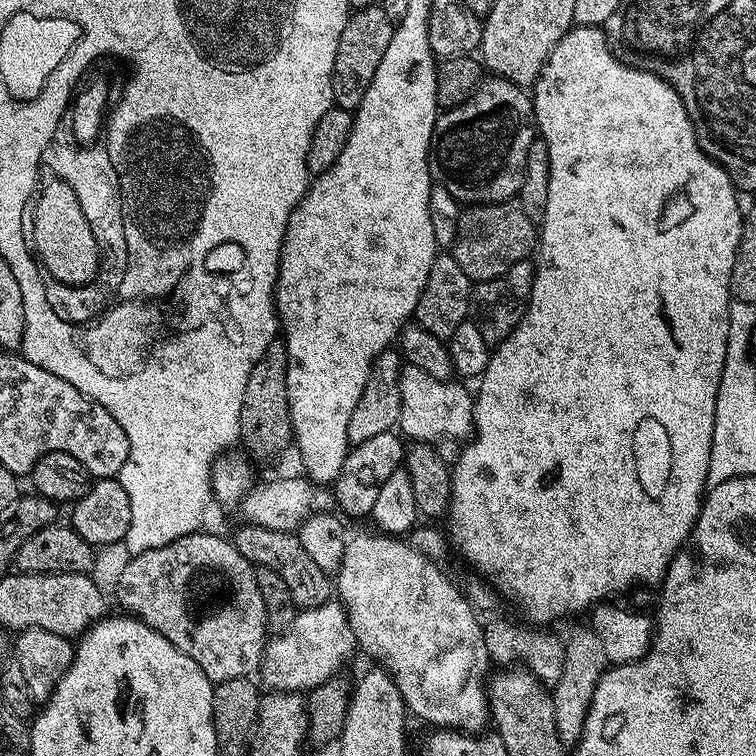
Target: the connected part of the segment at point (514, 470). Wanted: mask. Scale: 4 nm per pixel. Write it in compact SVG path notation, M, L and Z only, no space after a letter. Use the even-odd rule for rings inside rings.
M574 26L554 46L546 66L540 71L540 76L534 85L531 93L532 111L534 113L534 124L538 129L539 135L546 142L548 147L548 161L550 162L550 194L548 195L548 205L544 215L543 224L538 228L538 256L540 260L535 261L536 277L534 278L534 290L530 298L526 301L526 311L521 315L518 326L508 335L501 344L495 345L491 349L488 357L486 370L479 377L480 389L475 389L474 403L472 405L472 422L474 425L474 439L465 443L460 449L460 457L456 463L451 465L452 469L452 505L448 508L446 517L447 535L456 543L460 550L461 558L470 564L474 571L481 577L486 578L487 583L496 589L501 597L509 596L514 603L520 607L520 612L525 621L532 626L552 626L555 620L560 620L563 616L572 616L575 612L580 612L583 608L591 609L597 602L603 601L603 596L611 588L632 588L635 584L656 584L659 585L668 573L668 568L672 564L672 557L683 548L688 541L688 535L692 532L692 526L696 523L700 506L704 502L706 489L709 487L708 471L710 470L710 446L714 438L714 406L718 398L718 386L724 371L726 362L726 342L728 341L728 306L730 303L730 293L732 290L732 271L736 261L736 251L740 245L740 235L744 229L744 218L742 207L736 201L738 189L728 176L728 171L711 160L700 148L700 143L696 140L696 131L686 114L686 106L682 98L661 76L656 76L653 72L643 72L640 68L632 68L628 64L621 62L618 57L612 55L608 41L601 29L596 26Z

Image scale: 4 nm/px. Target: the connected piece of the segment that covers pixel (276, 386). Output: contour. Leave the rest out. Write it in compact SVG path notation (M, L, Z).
M277 338L266 346L262 358L254 362L250 378L246 382L246 398L242 402L240 419L240 440L245 444L247 455L260 460L268 460L279 452L284 452L294 440L292 415L288 401L288 348L283 339Z

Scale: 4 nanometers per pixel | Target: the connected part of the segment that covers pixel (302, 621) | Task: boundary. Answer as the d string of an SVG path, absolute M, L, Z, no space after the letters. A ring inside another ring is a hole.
M329 602L317 608L297 611L294 622L290 622L288 629L275 633L265 643L259 675L264 676L269 689L303 693L333 679L339 673L336 671L351 658L352 652L356 651L356 638L350 628L344 605Z

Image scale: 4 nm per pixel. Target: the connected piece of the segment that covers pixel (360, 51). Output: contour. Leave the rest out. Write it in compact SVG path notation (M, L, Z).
M378 6L361 8L349 15L342 30L342 38L338 42L338 54L334 58L332 71L332 98L335 107L355 113L370 82L374 82L374 70L378 70L378 62L382 62L382 54L386 54L386 46L390 46L393 27L394 22L386 18L386 10Z

